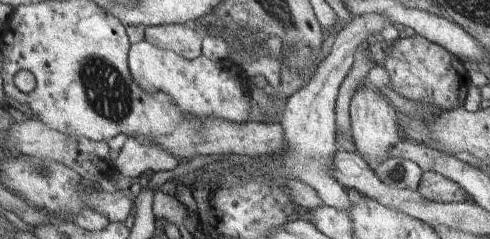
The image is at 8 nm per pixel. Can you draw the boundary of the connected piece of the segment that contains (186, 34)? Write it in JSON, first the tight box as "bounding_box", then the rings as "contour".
{"bounding_box":[145,24,203,59],"contour":[[[193,24],[150,25],[145,28],[145,40],[151,45],[179,53],[185,59],[201,55],[203,38]]]}

